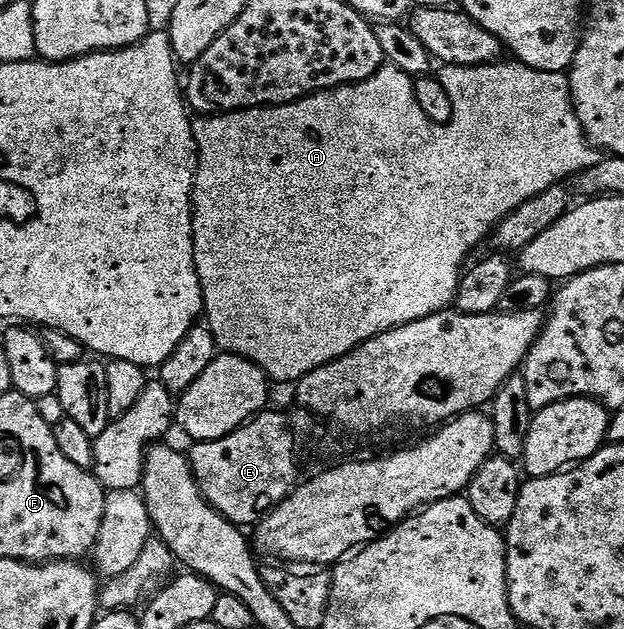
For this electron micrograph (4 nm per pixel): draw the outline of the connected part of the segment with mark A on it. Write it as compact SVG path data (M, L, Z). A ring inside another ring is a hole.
M519 62L504 64L478 64L476 66L444 66L438 72L438 78L442 86L446 86L446 94L450 94L450 106L454 109L454 119L450 124L435 124L426 114L422 114L422 106L418 106L416 101L416 89L413 77L407 76L402 70L398 70L394 65L385 63L370 78L366 78L357 84L343 84L340 88L330 88L327 92L314 92L310 96L304 96L301 100L295 100L293 104L277 104L275 106L265 106L262 108L243 108L240 112L223 112L220 116L202 116L192 121L194 138L198 149L198 159L196 162L196 181L192 187L192 229L194 230L194 262L198 270L198 278L202 286L204 295L204 314L209 330L214 334L217 349L224 352L232 352L236 356L242 356L254 362L268 376L269 381L280 384L295 385L303 376L318 370L318 366L326 366L354 350L362 342L374 338L383 332L394 330L403 324L409 324L415 320L426 318L435 312L443 312L453 307L456 291L460 285L460 277L469 263L468 255L472 248L476 248L480 243L487 241L491 237L496 225L500 224L522 202L530 202L542 190L550 190L550 186L567 181L567 176L575 177L577 174L586 171L590 166L597 164L602 159L601 153L597 151L591 140L584 135L582 126L576 117L576 111L572 105L572 95L567 79L562 78L559 72L543 72L527 68Z

